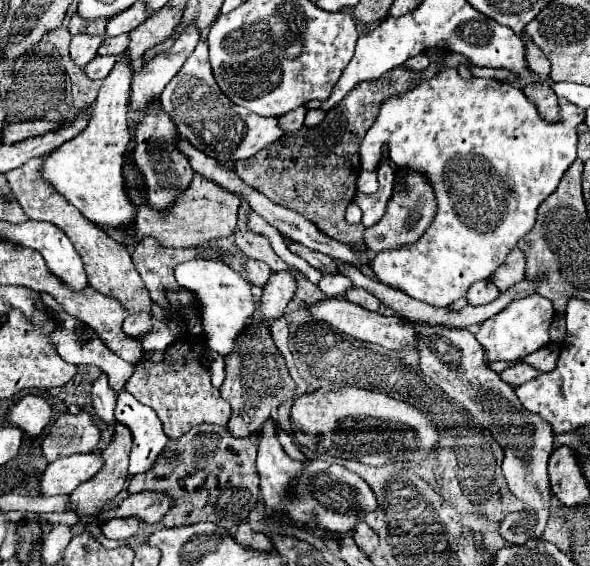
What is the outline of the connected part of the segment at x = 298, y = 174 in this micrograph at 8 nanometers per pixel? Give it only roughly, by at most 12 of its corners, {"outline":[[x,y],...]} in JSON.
{"outline":[[397,66],[327,110],[317,138],[237,160],[245,184],[345,244],[359,144],[387,98],[443,68]]}

